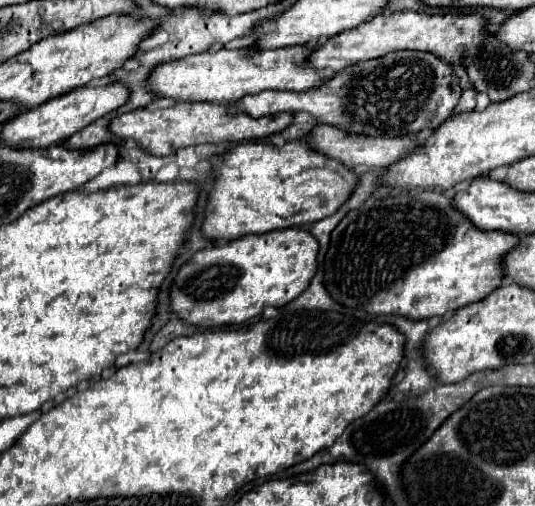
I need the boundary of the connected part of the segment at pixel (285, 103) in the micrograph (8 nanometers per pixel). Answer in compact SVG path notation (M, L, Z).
M398 51L374 61L364 61L336 73L318 89L310 91L262 91L258 95L246 95L230 113L252 113L252 117L274 115L282 111L306 111L328 125L338 125L348 133L370 137L402 137L416 135L422 129L436 129L454 115L462 87L454 69L444 65L432 53L422 51Z

